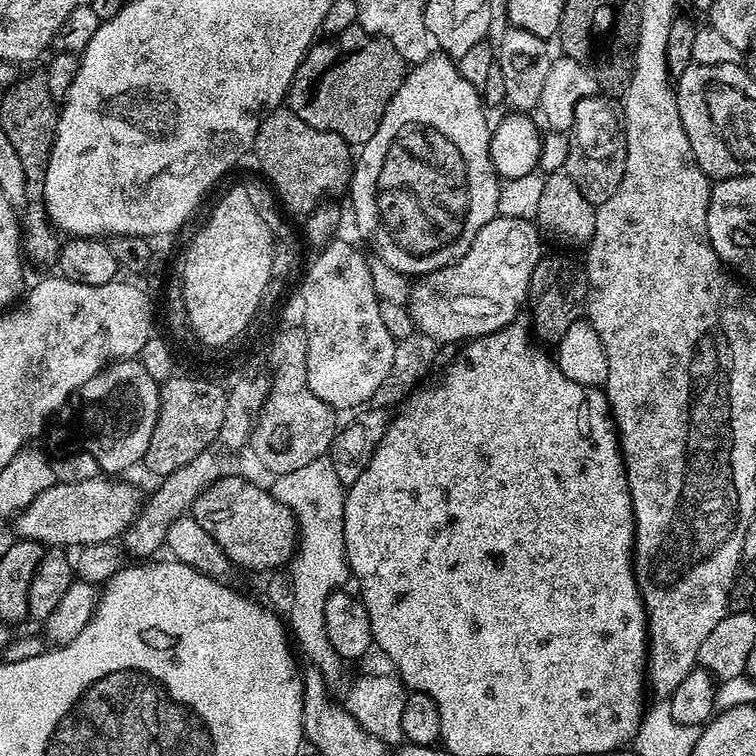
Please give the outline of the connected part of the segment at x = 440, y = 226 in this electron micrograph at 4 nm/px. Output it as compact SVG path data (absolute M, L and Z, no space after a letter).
M429 54L421 64L415 65L405 75L403 82L396 87L396 92L386 106L386 114L382 114L382 122L378 122L378 130L374 130L374 138L370 138L370 142L366 142L359 149L360 156L358 152L352 165L352 175L350 177L352 212L356 215L357 222L360 223L361 234L368 236L373 250L376 251L373 252L375 259L386 262L386 266L394 266L394 270L398 270L402 275L409 278L425 276L434 270L450 266L458 258L462 258L462 254L466 254L466 250L470 250L470 242L474 242L478 230L482 230L482 226L486 226L486 222L490 222L497 216L502 185L498 179L495 166L491 162L492 133L486 114L488 112L481 100L481 89L471 85L466 78L460 76L455 59L445 54L437 55Z

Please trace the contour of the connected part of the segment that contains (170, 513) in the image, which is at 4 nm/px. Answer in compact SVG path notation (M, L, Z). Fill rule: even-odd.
M209 450L198 454L198 458L194 458L186 466L178 466L178 470L174 470L174 474L165 476L159 481L160 489L149 500L147 497L146 503L143 505L136 521L124 531L122 547L129 557L140 562L155 557L152 555L159 548L163 549L165 547L166 534L170 530L172 523L178 518L189 515L198 494L205 492L214 482L218 482L226 475L229 471L228 460L222 453L216 451Z

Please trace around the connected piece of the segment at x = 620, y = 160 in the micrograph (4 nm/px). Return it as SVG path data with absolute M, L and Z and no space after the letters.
M597 94L582 98L574 110L574 122L567 133L569 154L563 171L574 180L574 185L591 204L598 206L618 190L626 170L626 134L624 122L609 101Z

